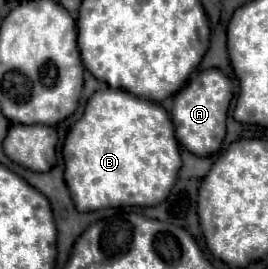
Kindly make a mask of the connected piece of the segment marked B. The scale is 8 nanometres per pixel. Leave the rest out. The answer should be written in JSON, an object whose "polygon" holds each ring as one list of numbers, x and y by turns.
{"polygon":[[124,90,96,92,64,142,66,184,78,212,114,206,156,206,172,190,182,166,174,126,164,108]]}

